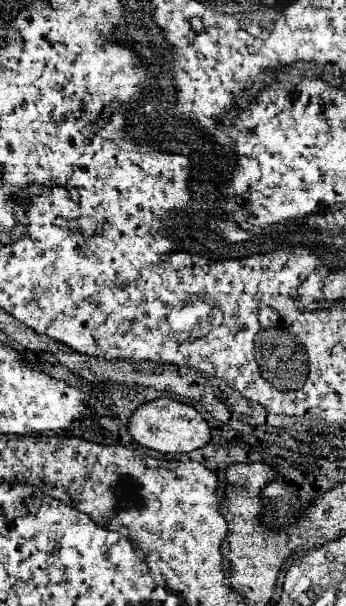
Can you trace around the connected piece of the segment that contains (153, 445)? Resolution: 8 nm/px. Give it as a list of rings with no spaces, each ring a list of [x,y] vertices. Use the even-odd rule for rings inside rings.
[[[169,397],[141,405],[131,417],[129,433],[139,445],[159,453],[191,453],[195,449],[205,447],[211,441],[211,429],[207,421],[201,417],[201,413],[191,405],[179,403]]]

